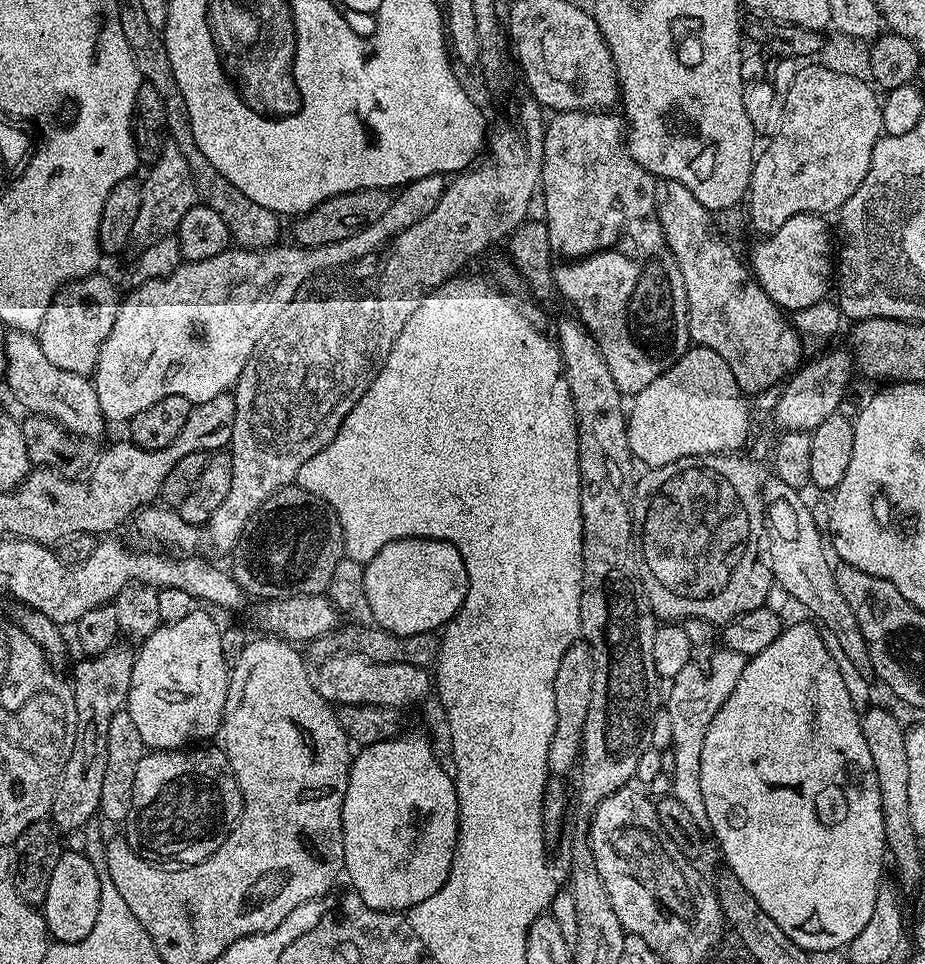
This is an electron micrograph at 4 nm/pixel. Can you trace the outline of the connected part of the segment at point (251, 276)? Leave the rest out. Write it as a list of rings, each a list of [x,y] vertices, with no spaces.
[[[443,175],[418,178],[413,184],[406,184],[392,197],[390,210],[378,218],[366,230],[354,234],[354,238],[342,238],[342,242],[330,242],[317,248],[241,248],[229,247],[223,252],[214,254],[214,258],[184,262],[166,277],[146,281],[139,285],[127,297],[121,299],[116,309],[112,332],[102,342],[94,385],[98,396],[98,406],[102,408],[105,421],[123,425],[132,420],[134,414],[142,414],[142,410],[154,406],[154,402],[162,402],[162,398],[177,396],[186,398],[193,406],[202,402],[210,402],[210,398],[218,398],[218,394],[232,392],[236,387],[242,370],[246,370],[246,362],[250,362],[250,354],[262,342],[266,330],[278,322],[278,314],[290,306],[290,302],[301,295],[304,283],[315,272],[328,272],[331,268],[343,269],[363,261],[379,244],[391,241],[414,226],[442,198],[446,187]]]

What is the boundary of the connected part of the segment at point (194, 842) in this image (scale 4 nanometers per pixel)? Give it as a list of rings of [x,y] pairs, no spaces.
[[[192,746],[187,750],[173,750],[171,752],[162,752],[159,750],[145,751],[142,762],[138,762],[138,770],[134,774],[134,798],[130,798],[130,814],[126,823],[123,825],[123,835],[128,844],[144,860],[151,860],[161,866],[187,866],[202,862],[208,856],[212,856],[222,846],[222,842],[232,833],[236,823],[240,821],[240,812],[244,808],[244,795],[240,793],[240,787],[236,781],[234,770],[226,758],[223,747],[208,748],[212,746]]]

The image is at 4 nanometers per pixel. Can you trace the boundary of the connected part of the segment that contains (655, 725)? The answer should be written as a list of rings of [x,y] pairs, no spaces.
[[[721,647],[720,652],[714,652],[715,650],[709,651],[707,654],[709,656],[704,656],[701,658],[694,658],[690,662],[686,662],[686,666],[682,666],[682,670],[678,670],[676,676],[671,677],[669,686],[666,688],[666,708],[668,704],[668,711],[666,708],[657,709],[654,722],[652,723],[652,737],[655,745],[657,747],[665,747],[665,742],[668,742],[672,738],[672,762],[670,758],[670,768],[672,764],[672,788],[670,788],[671,795],[678,798],[678,802],[682,802],[682,806],[685,807],[687,811],[694,818],[694,822],[698,822],[698,830],[702,830],[704,833],[711,833],[712,827],[710,826],[710,818],[706,818],[706,801],[702,798],[702,742],[706,742],[706,730],[710,730],[710,722],[714,722],[714,714],[718,714],[718,710],[722,710],[722,702],[726,702],[726,698],[730,698],[730,694],[734,691],[734,685],[738,683],[738,678],[742,675],[742,670],[744,669],[746,663],[746,657],[742,654],[738,654],[734,650],[730,650],[726,647]]]

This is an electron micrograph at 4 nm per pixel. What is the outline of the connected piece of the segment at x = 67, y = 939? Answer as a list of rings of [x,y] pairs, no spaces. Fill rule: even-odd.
[[[61,851],[58,866],[54,866],[54,874],[50,874],[50,886],[46,890],[42,915],[49,937],[57,944],[82,942],[82,938],[94,930],[94,922],[98,922],[101,873],[96,872],[95,866],[86,857],[84,852]]]

